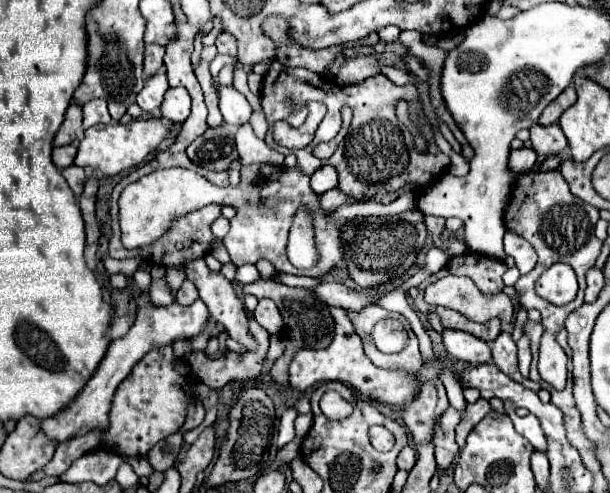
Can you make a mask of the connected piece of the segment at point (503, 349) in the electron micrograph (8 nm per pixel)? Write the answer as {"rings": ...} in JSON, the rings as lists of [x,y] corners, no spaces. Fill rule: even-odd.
{"rings":[[[501,330],[501,334],[493,340],[493,362],[501,368],[501,372],[509,374],[509,378],[513,378],[515,382],[521,382],[525,388],[539,392],[541,386],[537,386],[537,382],[523,378],[517,370],[517,346],[511,340],[511,334]]]}

